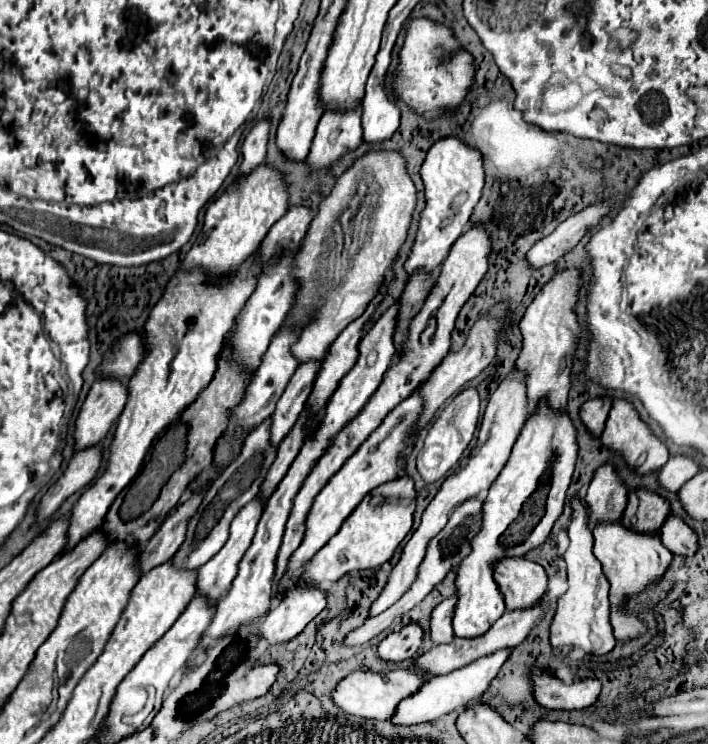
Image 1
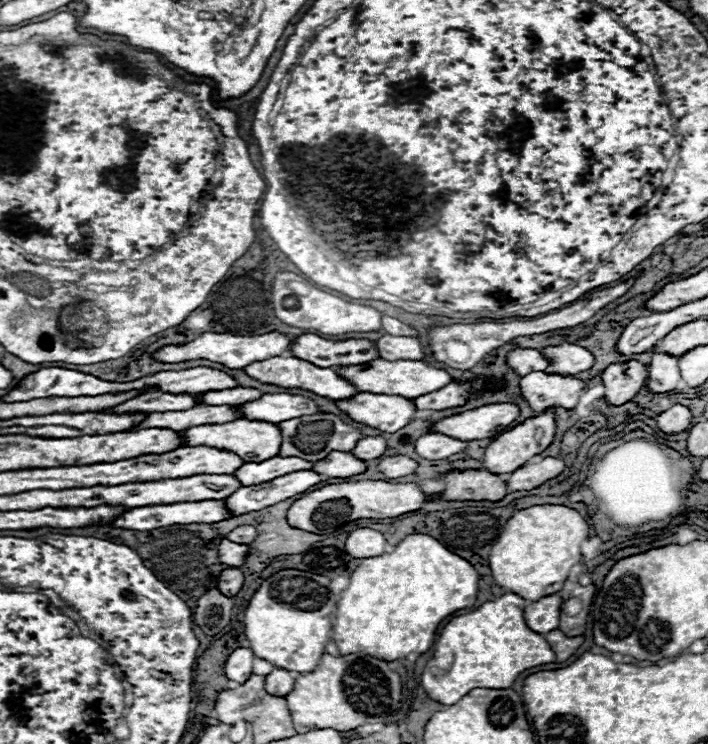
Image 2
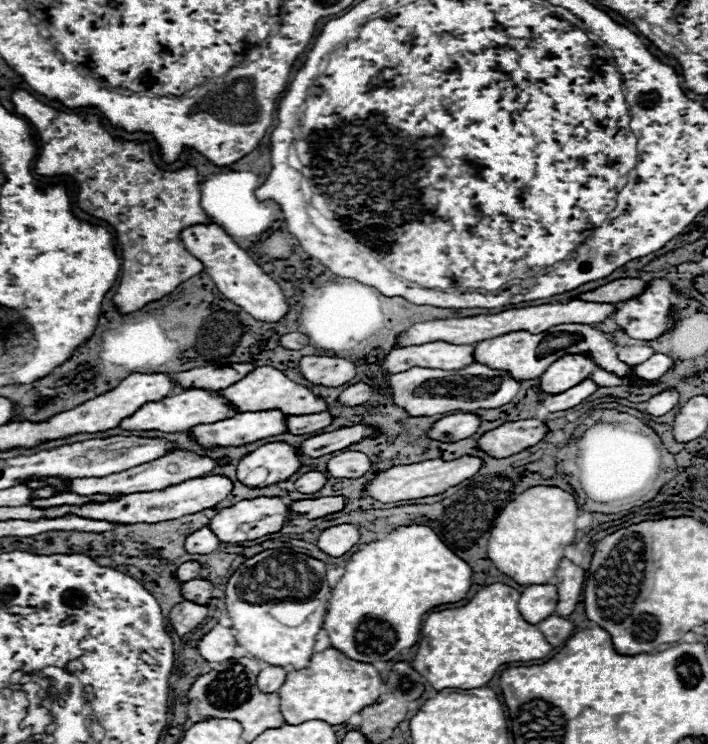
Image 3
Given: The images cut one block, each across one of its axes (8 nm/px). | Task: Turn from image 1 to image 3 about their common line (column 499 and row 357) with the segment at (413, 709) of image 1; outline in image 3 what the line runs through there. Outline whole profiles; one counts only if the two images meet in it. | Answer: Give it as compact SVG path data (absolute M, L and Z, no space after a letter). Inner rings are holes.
M656 352L654 356L650 356L646 362L634 366L634 374L638 378L644 378L644 380L658 380L662 378L670 368L674 366L674 360L670 356L664 356L660 352Z

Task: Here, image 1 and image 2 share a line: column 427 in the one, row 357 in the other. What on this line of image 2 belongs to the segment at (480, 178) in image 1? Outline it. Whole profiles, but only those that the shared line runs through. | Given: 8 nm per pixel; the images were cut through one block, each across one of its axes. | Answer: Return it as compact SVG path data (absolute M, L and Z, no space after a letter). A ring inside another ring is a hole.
M206 332L198 336L194 342L188 342L184 346L164 346L156 358L160 362L182 362L182 360L196 360L196 358L208 358L212 362L220 362L228 368L244 368L252 362L260 362L272 356L284 354L294 340L288 338L282 332L268 332L264 336L234 336L234 334L218 334L218 332Z

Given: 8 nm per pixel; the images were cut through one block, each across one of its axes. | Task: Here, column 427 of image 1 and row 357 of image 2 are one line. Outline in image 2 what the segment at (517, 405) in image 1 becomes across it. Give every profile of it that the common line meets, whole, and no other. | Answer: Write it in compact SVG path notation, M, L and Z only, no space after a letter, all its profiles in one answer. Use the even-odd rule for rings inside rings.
M518 348L512 350L506 358L506 362L520 374L526 376L528 372L542 372L550 366L550 360L544 358L540 354L540 350L532 350L532 348Z

